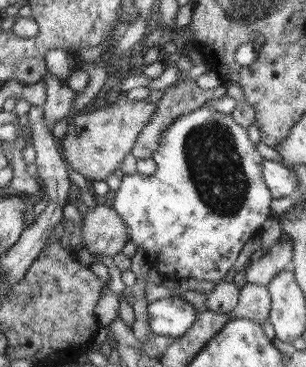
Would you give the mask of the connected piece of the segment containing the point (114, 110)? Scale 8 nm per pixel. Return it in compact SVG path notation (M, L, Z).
M121 92L107 107L91 108L86 112L72 114L68 118L66 135L62 138L62 159L66 167L73 167L86 179L106 180L131 153L144 125L154 117L157 104L146 99L129 101L127 92Z

